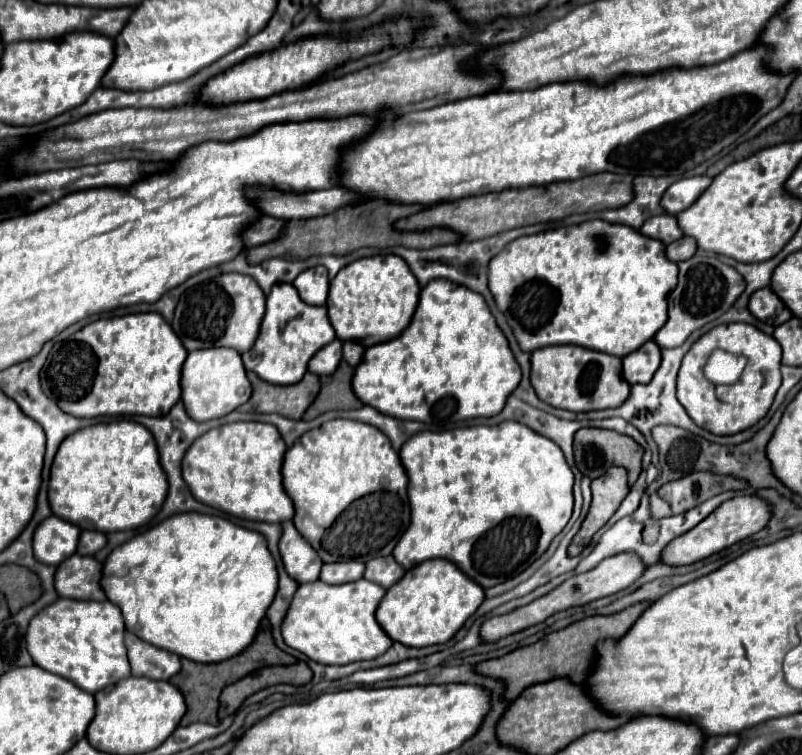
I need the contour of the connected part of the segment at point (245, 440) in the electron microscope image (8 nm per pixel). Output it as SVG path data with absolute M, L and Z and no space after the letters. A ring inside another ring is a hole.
M236 421L210 429L198 437L182 459L182 477L192 495L232 517L246 521L282 523L294 517L294 505L282 487L282 459L286 445L270 423Z

